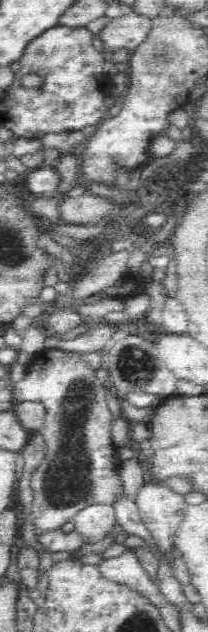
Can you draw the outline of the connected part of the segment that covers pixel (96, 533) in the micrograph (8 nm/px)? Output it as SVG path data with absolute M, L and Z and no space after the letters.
M90 505L82 509L73 522L73 531L77 531L81 545L94 545L104 541L114 531L114 527L119 525L116 510L110 505Z

